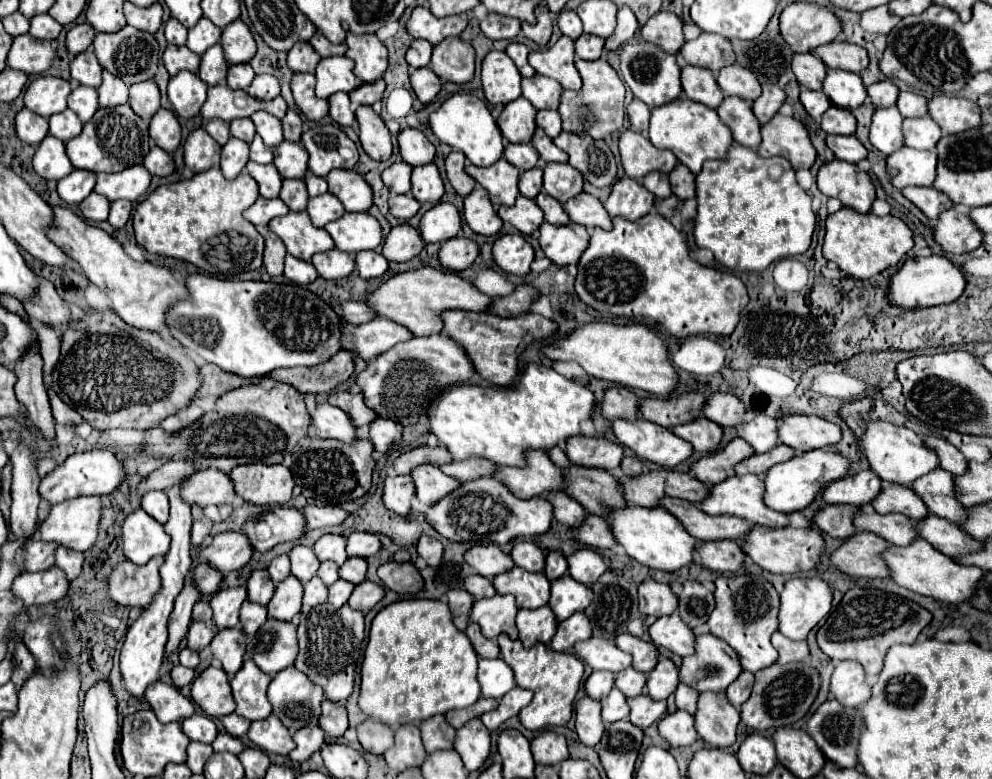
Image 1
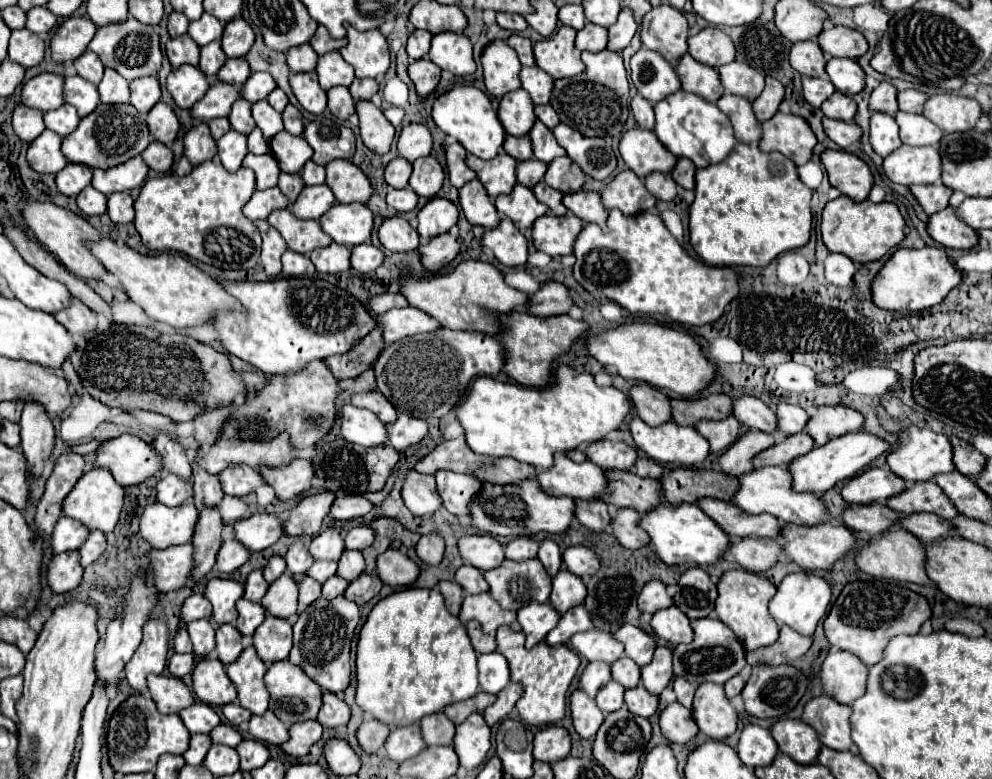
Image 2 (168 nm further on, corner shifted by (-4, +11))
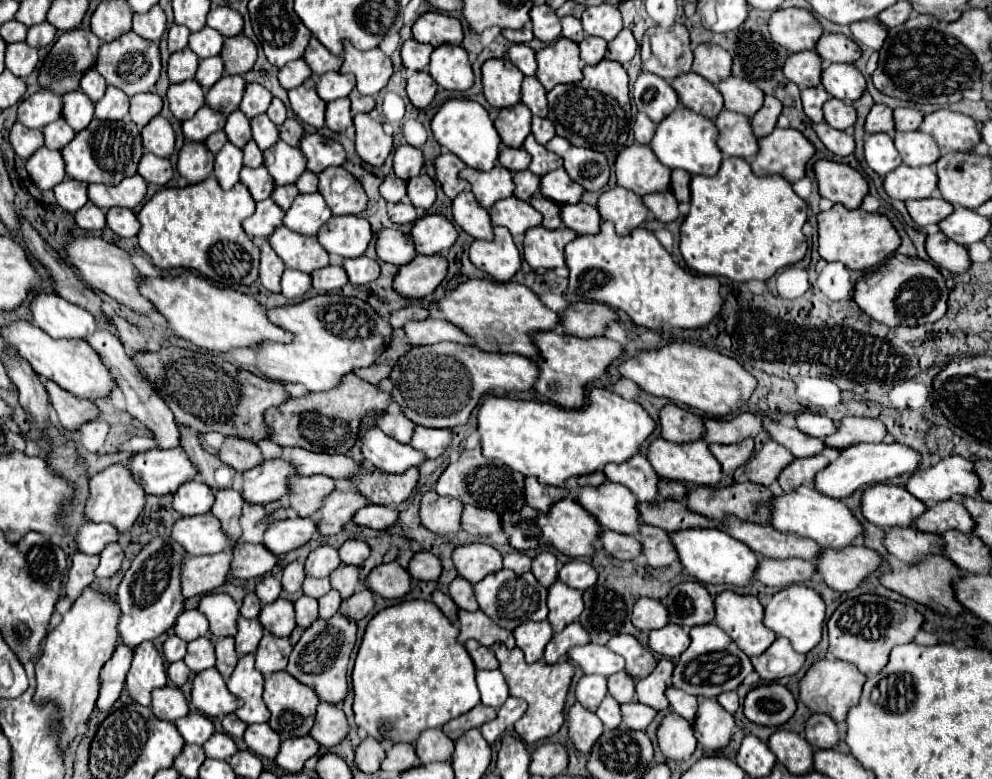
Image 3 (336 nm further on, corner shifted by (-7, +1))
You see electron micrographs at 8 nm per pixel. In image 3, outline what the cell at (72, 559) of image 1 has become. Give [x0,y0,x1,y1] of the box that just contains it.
[94,543,124,579]

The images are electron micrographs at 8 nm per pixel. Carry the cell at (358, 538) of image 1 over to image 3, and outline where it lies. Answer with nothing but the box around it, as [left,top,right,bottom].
[338,539,370,567]

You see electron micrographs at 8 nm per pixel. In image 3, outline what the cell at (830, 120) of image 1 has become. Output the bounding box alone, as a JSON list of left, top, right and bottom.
[824,99,856,131]

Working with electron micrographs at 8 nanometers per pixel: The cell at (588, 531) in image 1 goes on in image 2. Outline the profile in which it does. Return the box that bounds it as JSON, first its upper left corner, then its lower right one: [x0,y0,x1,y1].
[611,509,647,549]

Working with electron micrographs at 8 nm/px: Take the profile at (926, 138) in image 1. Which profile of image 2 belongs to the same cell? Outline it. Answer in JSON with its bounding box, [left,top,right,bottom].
[895,111,943,145]

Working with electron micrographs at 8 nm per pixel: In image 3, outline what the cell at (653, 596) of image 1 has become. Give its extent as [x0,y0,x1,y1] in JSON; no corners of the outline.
[632,599,668,631]

